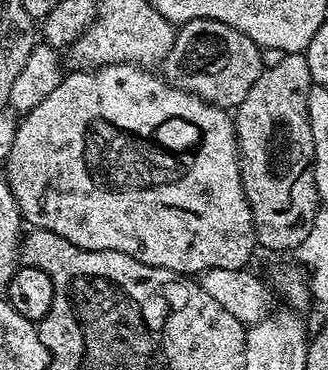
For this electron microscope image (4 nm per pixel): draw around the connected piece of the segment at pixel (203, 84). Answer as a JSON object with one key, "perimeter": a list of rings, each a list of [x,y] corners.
{"perimeter":[[[202,18],[184,22],[176,29],[173,48],[161,64],[161,74],[171,86],[195,94],[214,106],[238,108],[265,68],[263,57],[265,54],[259,45],[249,40],[249,36],[237,32],[237,28]]]}

